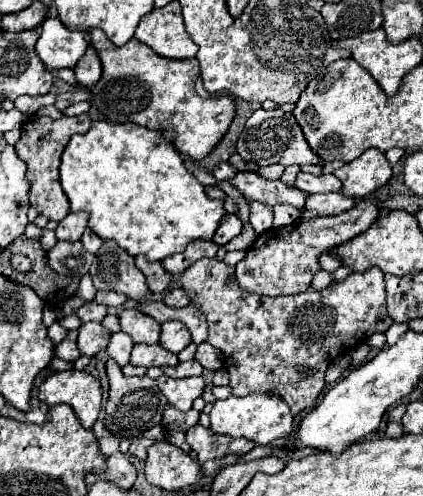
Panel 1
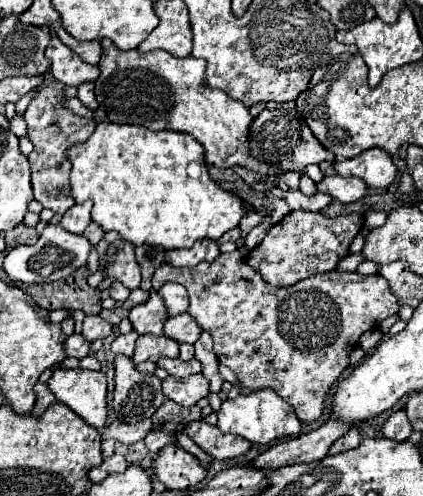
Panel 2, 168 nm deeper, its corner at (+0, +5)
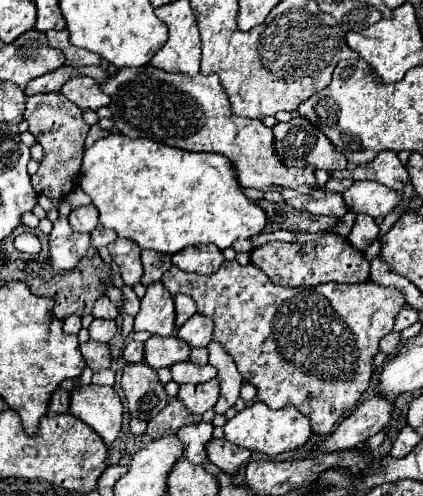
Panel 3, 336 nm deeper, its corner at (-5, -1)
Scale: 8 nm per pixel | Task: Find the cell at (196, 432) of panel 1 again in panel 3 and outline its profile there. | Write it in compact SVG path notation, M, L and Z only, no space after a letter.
M213 437L207 443L207 457L221 471L233 475L237 471L237 467L243 465L251 457L251 451L247 451L247 449L243 449L239 445L233 445L227 439L215 439Z

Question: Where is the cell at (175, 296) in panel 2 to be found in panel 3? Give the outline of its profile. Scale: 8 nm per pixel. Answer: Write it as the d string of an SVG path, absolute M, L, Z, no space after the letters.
M177 295L175 297L175 313L177 313L175 323L177 323L177 327L181 327L195 311L197 311L195 301L189 295Z

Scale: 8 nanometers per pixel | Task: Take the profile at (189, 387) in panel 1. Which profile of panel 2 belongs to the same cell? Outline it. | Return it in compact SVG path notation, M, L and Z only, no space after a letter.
M202 373L192 375L188 379L168 377L162 381L162 391L168 399L172 399L184 407L196 405L202 397L206 397L210 393L208 391L208 379Z

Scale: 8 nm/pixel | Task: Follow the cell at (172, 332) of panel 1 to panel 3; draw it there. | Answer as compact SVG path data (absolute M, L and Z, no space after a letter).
M195 313L177 331L177 337L189 343L189 347L207 347L213 333L213 321L205 315Z

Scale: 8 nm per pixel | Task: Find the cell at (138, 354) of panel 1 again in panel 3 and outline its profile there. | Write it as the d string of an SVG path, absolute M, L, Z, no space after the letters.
M151 337L145 341L145 357L143 361L153 367L153 369L159 369L159 367L171 367L179 361L187 361L189 359L189 351L191 347L177 339L177 337Z

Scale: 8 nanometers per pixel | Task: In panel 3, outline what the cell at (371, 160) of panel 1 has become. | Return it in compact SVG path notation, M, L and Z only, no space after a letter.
M381 151L371 163L365 163L359 167L347 167L343 171L333 171L331 175L337 179L349 177L353 181L359 181L359 179L379 181L381 185L393 191L401 191L407 183L407 169L397 159L397 153L391 153L391 151Z

